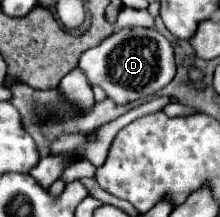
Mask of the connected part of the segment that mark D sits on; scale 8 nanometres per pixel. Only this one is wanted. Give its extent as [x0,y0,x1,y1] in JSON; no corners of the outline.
[79,27,175,105]

